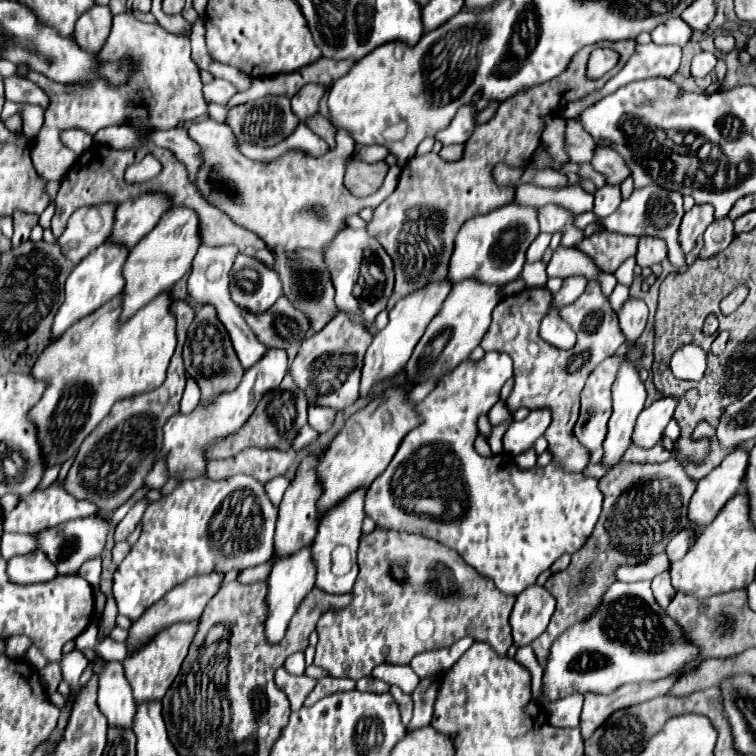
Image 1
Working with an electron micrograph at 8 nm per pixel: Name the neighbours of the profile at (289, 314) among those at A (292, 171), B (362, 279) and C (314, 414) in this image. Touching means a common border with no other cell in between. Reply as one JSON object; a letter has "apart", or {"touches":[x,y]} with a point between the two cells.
{"A":{"touches":[297,310]},"B":"apart","C":"apart"}

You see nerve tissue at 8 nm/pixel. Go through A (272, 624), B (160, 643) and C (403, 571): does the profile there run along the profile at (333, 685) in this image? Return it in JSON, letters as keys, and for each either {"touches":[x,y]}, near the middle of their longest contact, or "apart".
{"A":"apart","B":"apart","C":{"touches":[341,678]}}

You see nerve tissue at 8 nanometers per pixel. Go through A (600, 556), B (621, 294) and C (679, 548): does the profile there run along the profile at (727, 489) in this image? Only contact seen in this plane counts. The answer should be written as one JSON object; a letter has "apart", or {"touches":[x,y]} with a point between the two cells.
{"A":{"touches":[688,503]},"B":"apart","C":{"touches":[694,528]}}

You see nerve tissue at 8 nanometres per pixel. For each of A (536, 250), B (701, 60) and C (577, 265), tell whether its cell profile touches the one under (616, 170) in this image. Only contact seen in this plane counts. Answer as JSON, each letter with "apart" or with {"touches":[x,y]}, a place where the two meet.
{"A":"apart","B":"apart","C":"apart"}

